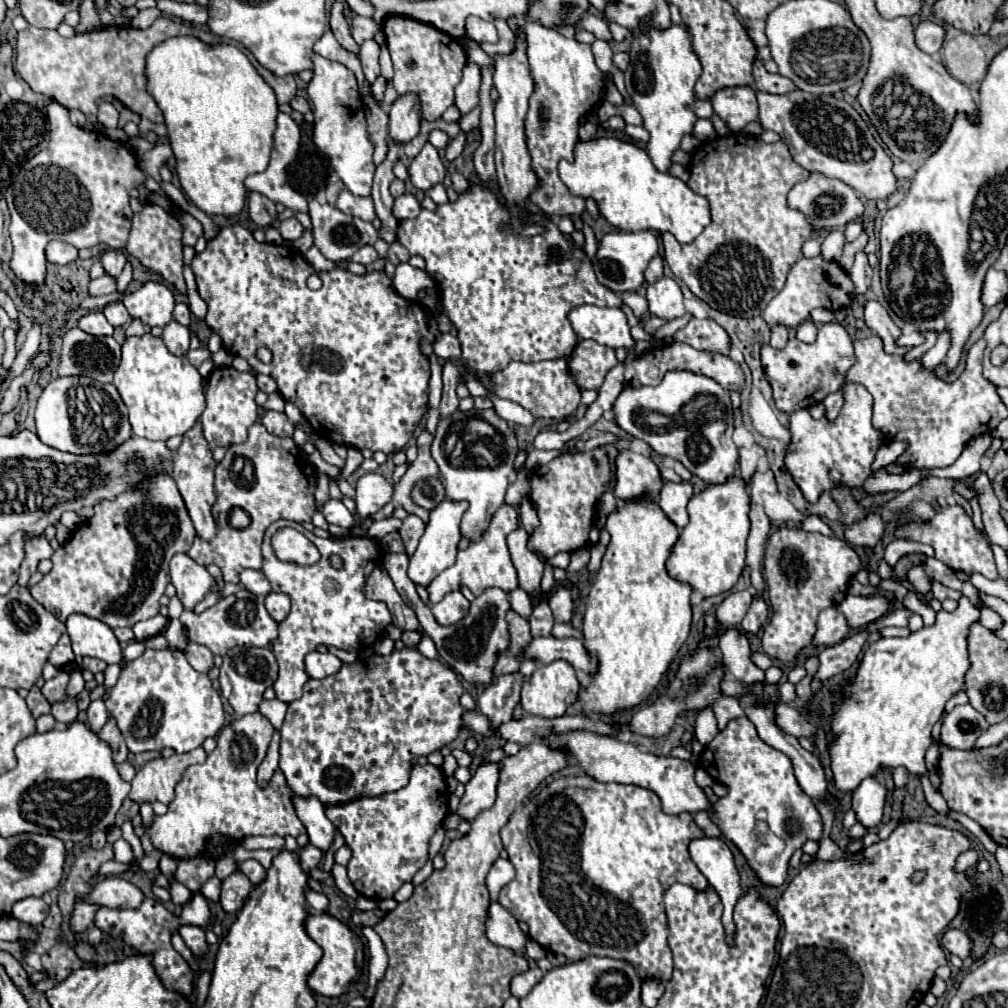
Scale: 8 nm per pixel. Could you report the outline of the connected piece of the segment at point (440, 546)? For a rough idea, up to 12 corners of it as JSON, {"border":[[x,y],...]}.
{"border":[[467,503],[431,511],[407,575],[427,587],[453,565]]}

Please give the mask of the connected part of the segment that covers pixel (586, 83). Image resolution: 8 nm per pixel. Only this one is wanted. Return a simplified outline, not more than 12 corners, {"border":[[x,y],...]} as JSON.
{"border":[[525,27],[535,79],[525,139],[547,215],[581,215],[557,177],[603,99],[591,45]]}

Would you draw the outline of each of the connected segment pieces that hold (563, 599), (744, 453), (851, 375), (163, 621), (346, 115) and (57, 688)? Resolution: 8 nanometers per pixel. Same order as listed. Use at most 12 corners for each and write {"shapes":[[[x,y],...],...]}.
{"shapes":[[[561,587],[547,599],[555,623],[573,615],[571,591]],[[763,447],[739,449],[739,475],[749,485]],[[857,339],[847,383],[873,425],[907,439],[909,469],[949,467],[1007,407],[981,373],[985,339],[955,383]],[[155,615],[153,619],[133,625],[135,639],[145,641],[163,633],[167,617]],[[313,57],[313,141],[353,195],[375,163],[353,71]],[[69,673],[45,681],[41,693],[49,703],[67,699]]]}

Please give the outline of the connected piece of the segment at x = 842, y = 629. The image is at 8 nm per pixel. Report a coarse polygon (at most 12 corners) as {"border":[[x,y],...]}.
{"border":[[841,609],[819,615],[813,645],[829,647],[849,635]]}

